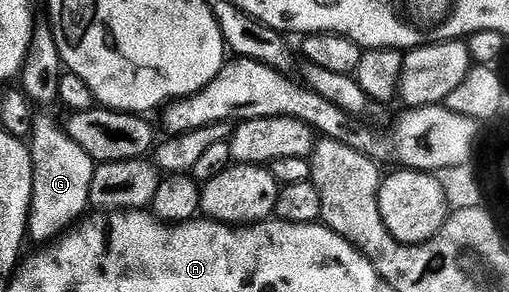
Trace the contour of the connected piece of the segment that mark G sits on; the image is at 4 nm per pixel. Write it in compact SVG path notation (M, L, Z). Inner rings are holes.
M48 24L36 26L34 39L21 74L22 92L39 108L35 114L34 129L31 132L29 148L34 167L33 195L28 217L28 236L47 245L58 240L65 232L76 226L90 208L90 189L97 163L67 134L64 126L57 123L49 111L59 102L60 79L63 64L55 33Z

